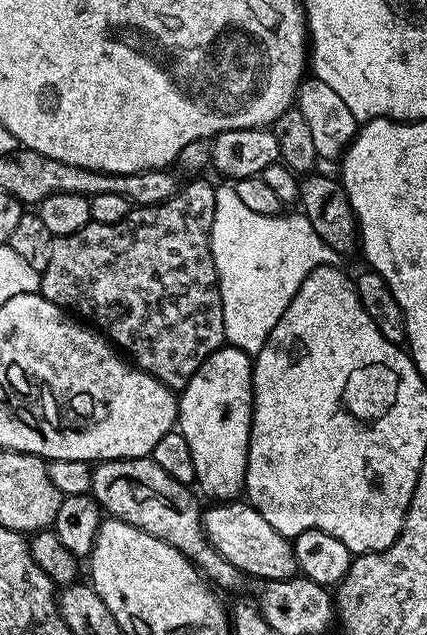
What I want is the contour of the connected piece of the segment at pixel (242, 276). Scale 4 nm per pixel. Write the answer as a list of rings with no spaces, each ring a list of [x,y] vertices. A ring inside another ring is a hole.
[[[216,187],[216,216],[212,222],[212,259],[216,263],[227,342],[255,357],[266,345],[274,325],[286,313],[302,281],[314,269],[337,262],[338,252],[328,247],[302,213],[280,215],[256,210],[244,203],[239,190]]]

